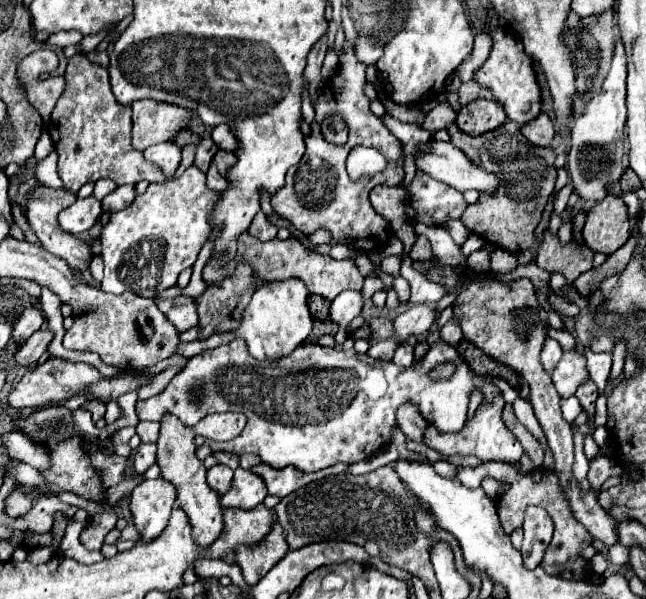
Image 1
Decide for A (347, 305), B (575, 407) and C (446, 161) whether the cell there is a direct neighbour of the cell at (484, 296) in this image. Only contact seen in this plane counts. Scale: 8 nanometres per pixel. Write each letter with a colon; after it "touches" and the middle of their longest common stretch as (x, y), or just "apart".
A: apart
B: touches (562, 413)
C: apart

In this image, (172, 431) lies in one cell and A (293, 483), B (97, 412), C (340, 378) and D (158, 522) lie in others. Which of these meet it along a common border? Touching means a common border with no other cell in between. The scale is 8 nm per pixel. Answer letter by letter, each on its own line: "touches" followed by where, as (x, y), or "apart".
A: apart
B: apart
C: touches (178, 418)
D: touches (172, 486)

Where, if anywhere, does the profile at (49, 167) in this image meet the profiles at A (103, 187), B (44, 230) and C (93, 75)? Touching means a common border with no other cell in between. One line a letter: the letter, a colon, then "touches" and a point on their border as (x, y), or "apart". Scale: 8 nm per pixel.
A: apart
B: touches (48, 186)
C: touches (57, 168)

